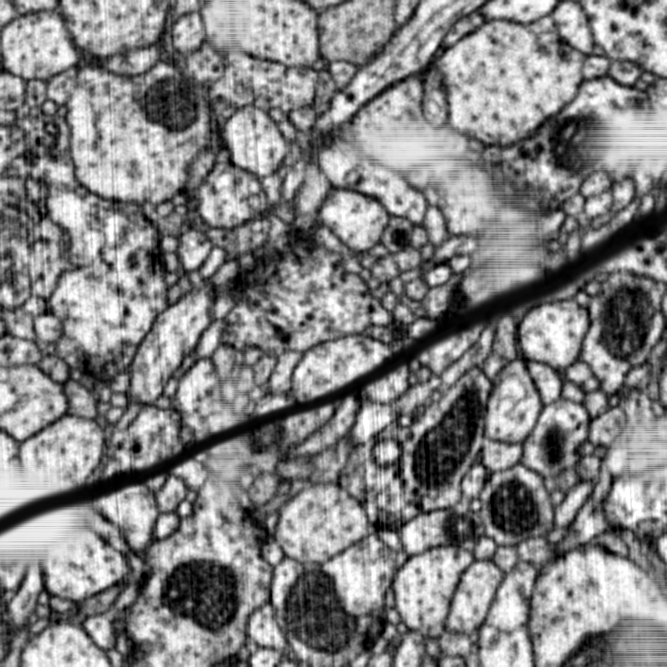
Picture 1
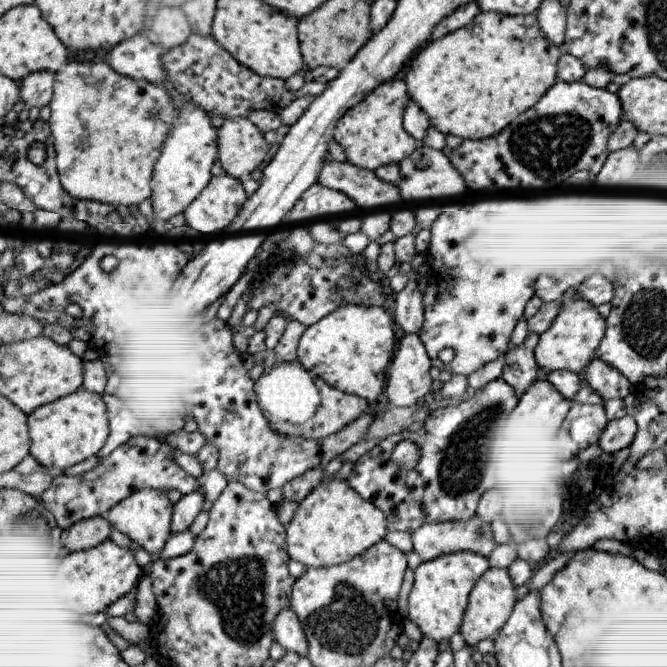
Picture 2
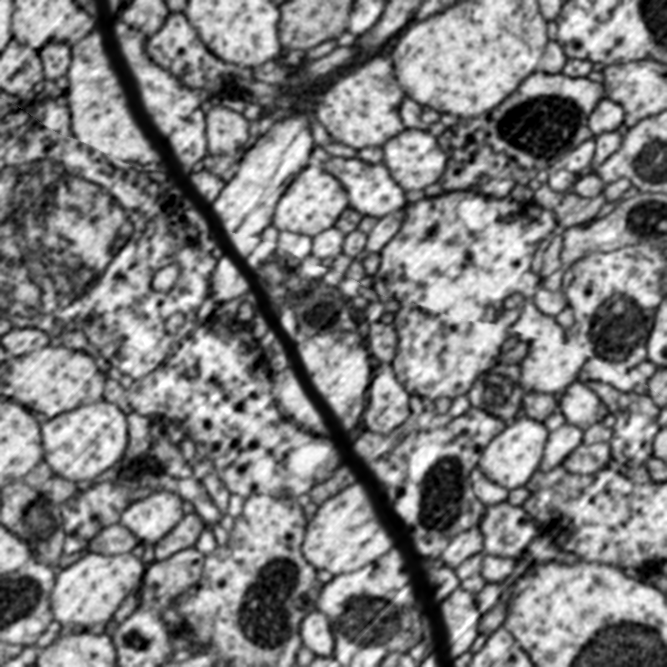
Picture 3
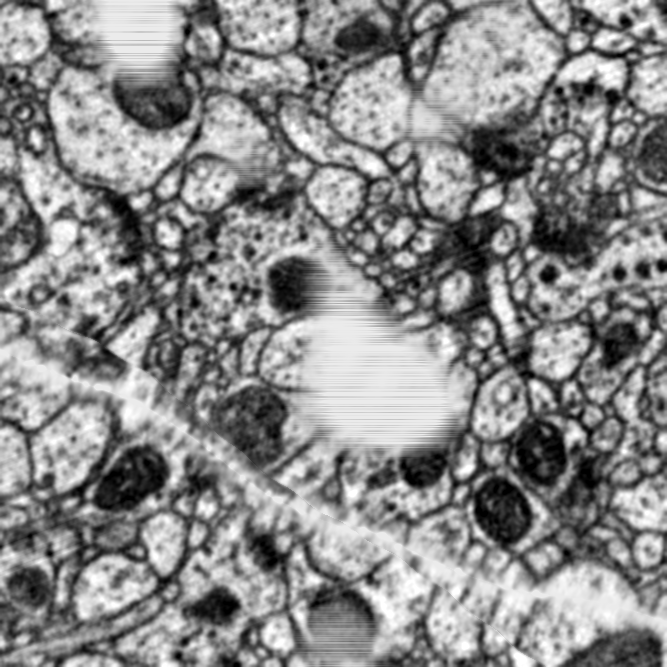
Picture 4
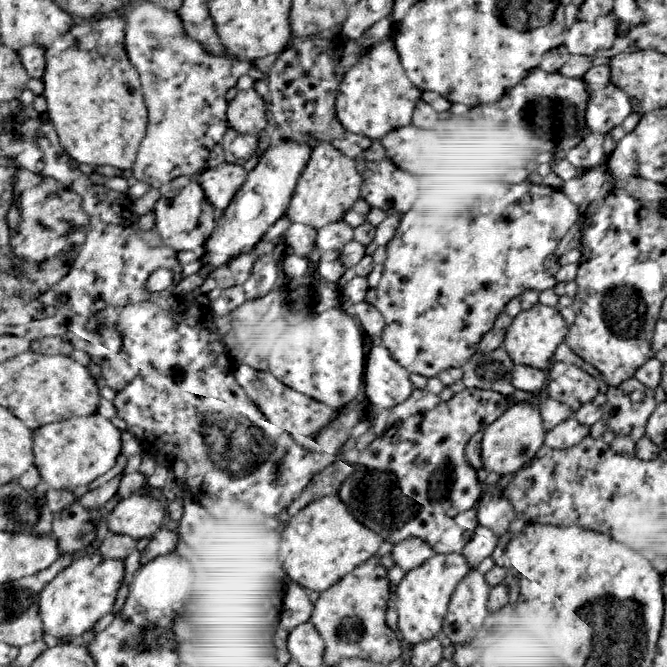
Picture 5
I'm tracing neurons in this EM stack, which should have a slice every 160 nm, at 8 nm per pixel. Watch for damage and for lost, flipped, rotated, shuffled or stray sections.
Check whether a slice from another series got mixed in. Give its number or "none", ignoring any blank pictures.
none

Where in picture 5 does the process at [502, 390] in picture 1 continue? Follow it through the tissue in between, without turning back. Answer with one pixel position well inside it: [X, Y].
[519, 437]

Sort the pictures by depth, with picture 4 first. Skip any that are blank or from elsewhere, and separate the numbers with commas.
4, 1, 2, 3, 5

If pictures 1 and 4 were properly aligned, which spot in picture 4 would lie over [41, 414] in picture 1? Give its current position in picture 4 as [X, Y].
[52, 406]

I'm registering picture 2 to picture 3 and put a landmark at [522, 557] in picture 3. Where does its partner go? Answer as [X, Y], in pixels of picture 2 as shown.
[542, 536]

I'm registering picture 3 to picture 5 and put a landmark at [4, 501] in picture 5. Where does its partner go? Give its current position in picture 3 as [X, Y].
[15, 494]

